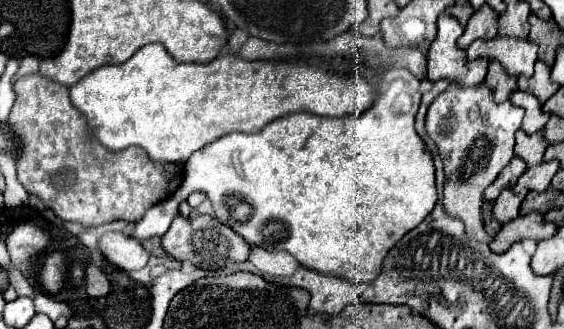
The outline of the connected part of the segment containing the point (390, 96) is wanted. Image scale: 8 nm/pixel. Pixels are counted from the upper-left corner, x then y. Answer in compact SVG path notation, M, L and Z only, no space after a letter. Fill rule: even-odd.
M393 67L383 71L377 85L377 101L361 115L335 119L311 113L291 113L271 121L265 129L253 135L223 135L191 155L185 163L185 181L177 193L171 199L153 205L129 237L137 241L161 237L179 213L181 201L193 191L205 191L215 207L215 217L247 243L263 247L265 251L287 251L303 267L323 275L349 277L355 283L371 283L379 275L387 253L405 233L415 229L437 203L433 157L415 131L415 115L421 103L419 85L417 77L407 69ZM229 197L239 197L251 205L253 213L247 221L233 219L233 213L225 203Z

